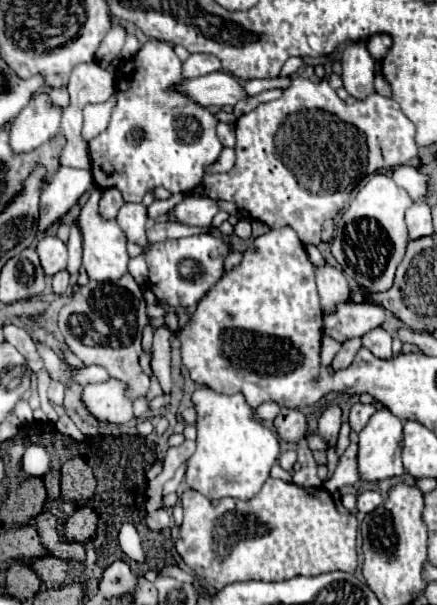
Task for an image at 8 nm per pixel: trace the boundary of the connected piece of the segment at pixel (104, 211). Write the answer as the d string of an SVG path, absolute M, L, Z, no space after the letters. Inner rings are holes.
M107 188L101 202L99 202L99 212L103 218L115 218L117 210L125 204L123 194L117 188Z

